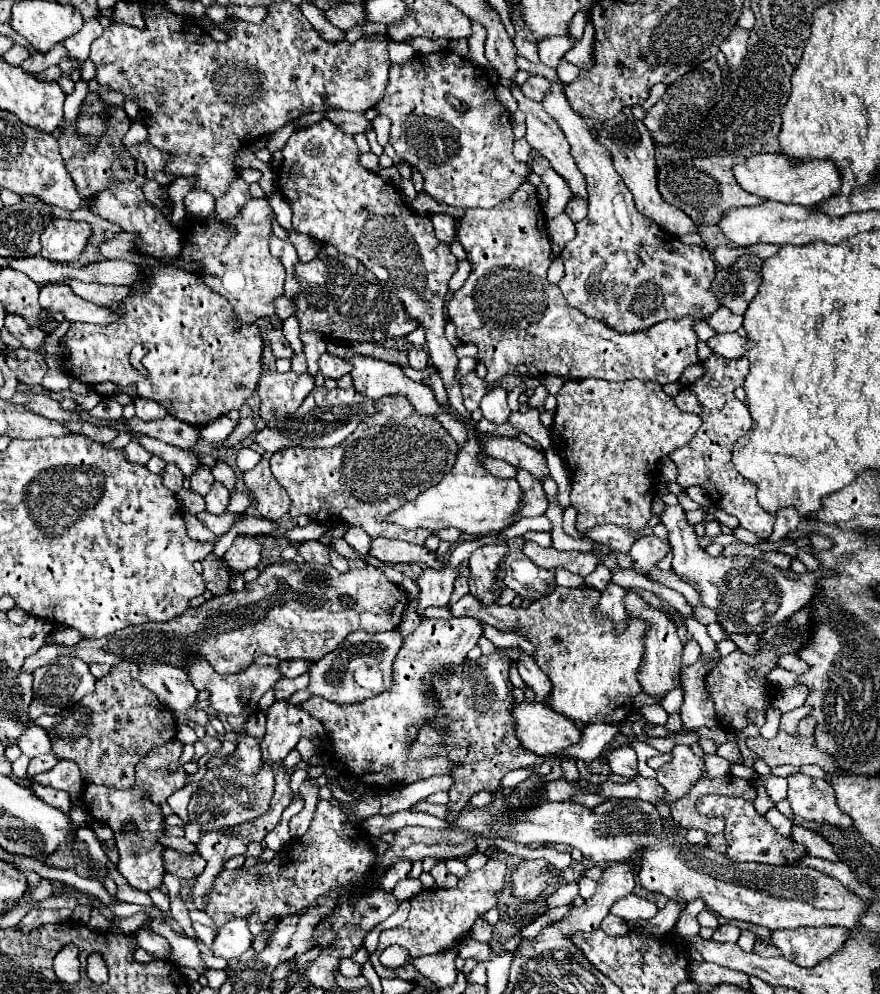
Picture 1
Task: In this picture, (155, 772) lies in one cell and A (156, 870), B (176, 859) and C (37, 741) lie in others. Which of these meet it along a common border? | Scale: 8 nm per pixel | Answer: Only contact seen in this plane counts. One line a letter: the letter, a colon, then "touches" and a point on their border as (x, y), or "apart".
A: touches (146, 794)
B: apart
C: apart

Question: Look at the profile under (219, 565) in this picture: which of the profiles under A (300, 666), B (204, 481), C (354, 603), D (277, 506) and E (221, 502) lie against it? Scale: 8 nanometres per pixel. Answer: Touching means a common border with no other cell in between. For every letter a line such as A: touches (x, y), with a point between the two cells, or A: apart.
A: apart
B: apart
C: touches (231, 591)
D: apart
E: apart

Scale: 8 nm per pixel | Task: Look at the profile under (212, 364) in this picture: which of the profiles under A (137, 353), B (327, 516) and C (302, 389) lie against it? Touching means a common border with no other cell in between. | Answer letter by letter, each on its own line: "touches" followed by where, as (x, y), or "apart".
A: touches (145, 359)
B: apart
C: touches (258, 379)

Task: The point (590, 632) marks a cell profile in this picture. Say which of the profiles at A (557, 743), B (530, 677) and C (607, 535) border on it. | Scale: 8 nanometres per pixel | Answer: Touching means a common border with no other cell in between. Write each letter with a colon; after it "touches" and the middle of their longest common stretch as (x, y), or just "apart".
A: touches (560, 713)
B: touches (545, 675)
C: apart

